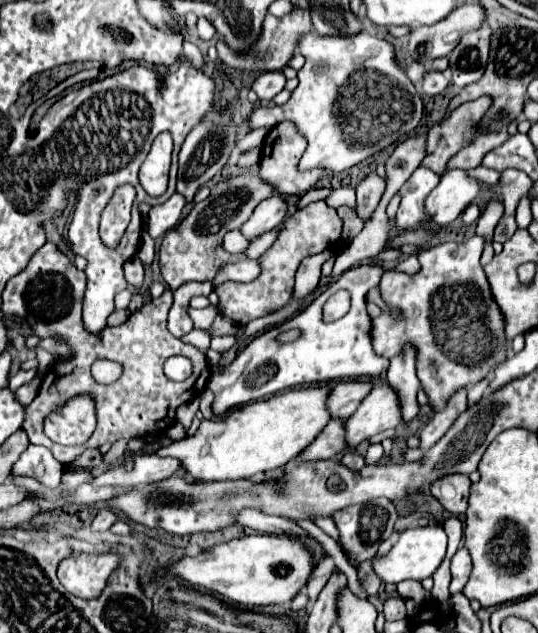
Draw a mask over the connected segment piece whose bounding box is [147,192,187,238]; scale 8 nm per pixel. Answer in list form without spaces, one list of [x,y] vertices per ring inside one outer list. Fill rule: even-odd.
[[[175,192],[165,204],[151,208],[151,213],[148,213],[147,229],[150,236],[157,238],[163,236],[167,230],[171,230],[179,218],[181,218],[181,210],[185,208],[187,200]]]

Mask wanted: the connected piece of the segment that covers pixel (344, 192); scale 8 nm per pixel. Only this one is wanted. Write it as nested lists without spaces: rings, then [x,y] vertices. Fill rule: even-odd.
[[[337,188],[327,200],[325,200],[329,206],[333,208],[339,208],[339,206],[349,206],[353,210],[357,210],[357,200],[355,200],[355,188]]]

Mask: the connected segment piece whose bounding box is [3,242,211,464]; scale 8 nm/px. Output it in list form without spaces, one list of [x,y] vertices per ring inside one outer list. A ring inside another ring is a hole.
[[[51,242],[39,248],[31,262],[33,262],[33,278],[25,272],[19,272],[7,282],[3,292],[3,312],[11,312],[19,318],[25,318],[33,328],[33,334],[41,338],[47,336],[65,338],[73,348],[73,356],[67,362],[57,362],[53,370],[47,372],[39,396],[36,396],[29,406],[25,406],[25,422],[22,429],[25,430],[30,443],[47,446],[55,456],[55,460],[63,464],[73,460],[73,456],[81,452],[81,446],[73,448],[51,442],[43,432],[43,424],[53,410],[63,406],[69,398],[81,394],[91,396],[95,402],[97,428],[85,442],[89,448],[91,446],[99,448],[103,442],[107,440],[115,442],[117,438],[123,436],[147,436],[147,434],[153,436],[165,432],[175,422],[175,410],[181,404],[195,398],[199,394],[197,390],[199,384],[205,384],[211,376],[205,352],[201,352],[191,344],[181,342],[167,330],[167,312],[173,304],[171,290],[165,290],[161,298],[149,298],[141,310],[133,312],[127,318],[125,324],[116,327],[106,326],[103,334],[93,336],[89,334],[89,330],[83,326],[81,320],[81,304],[87,284],[85,272],[77,270],[73,262],[63,252],[59,252],[57,246]],[[175,354],[189,354],[189,358],[193,360],[193,374],[185,382],[173,382],[163,372],[165,360]],[[97,358],[121,362],[125,368],[123,376],[107,386],[97,384],[89,370],[93,360]]]

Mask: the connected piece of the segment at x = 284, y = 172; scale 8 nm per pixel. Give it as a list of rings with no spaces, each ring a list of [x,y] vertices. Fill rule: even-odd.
[[[281,122],[267,134],[263,148],[261,148],[261,176],[265,176],[265,180],[271,180],[279,194],[303,196],[307,190],[311,190],[327,174],[325,168],[313,168],[307,172],[301,172],[297,168],[301,156],[305,154],[305,148],[307,148],[305,136],[291,122]]]

